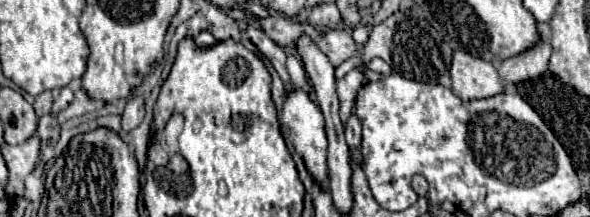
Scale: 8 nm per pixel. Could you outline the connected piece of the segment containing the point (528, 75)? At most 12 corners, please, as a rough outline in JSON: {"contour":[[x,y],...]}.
{"contour":[[544,35],[530,49],[502,61],[504,85],[540,77],[548,67]]}

